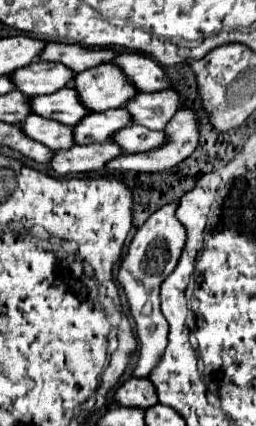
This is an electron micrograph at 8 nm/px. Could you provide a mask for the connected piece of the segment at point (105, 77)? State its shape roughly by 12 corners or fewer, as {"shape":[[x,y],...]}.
{"shape":[[104,63],[76,73],[90,111],[124,107],[138,89]]}

